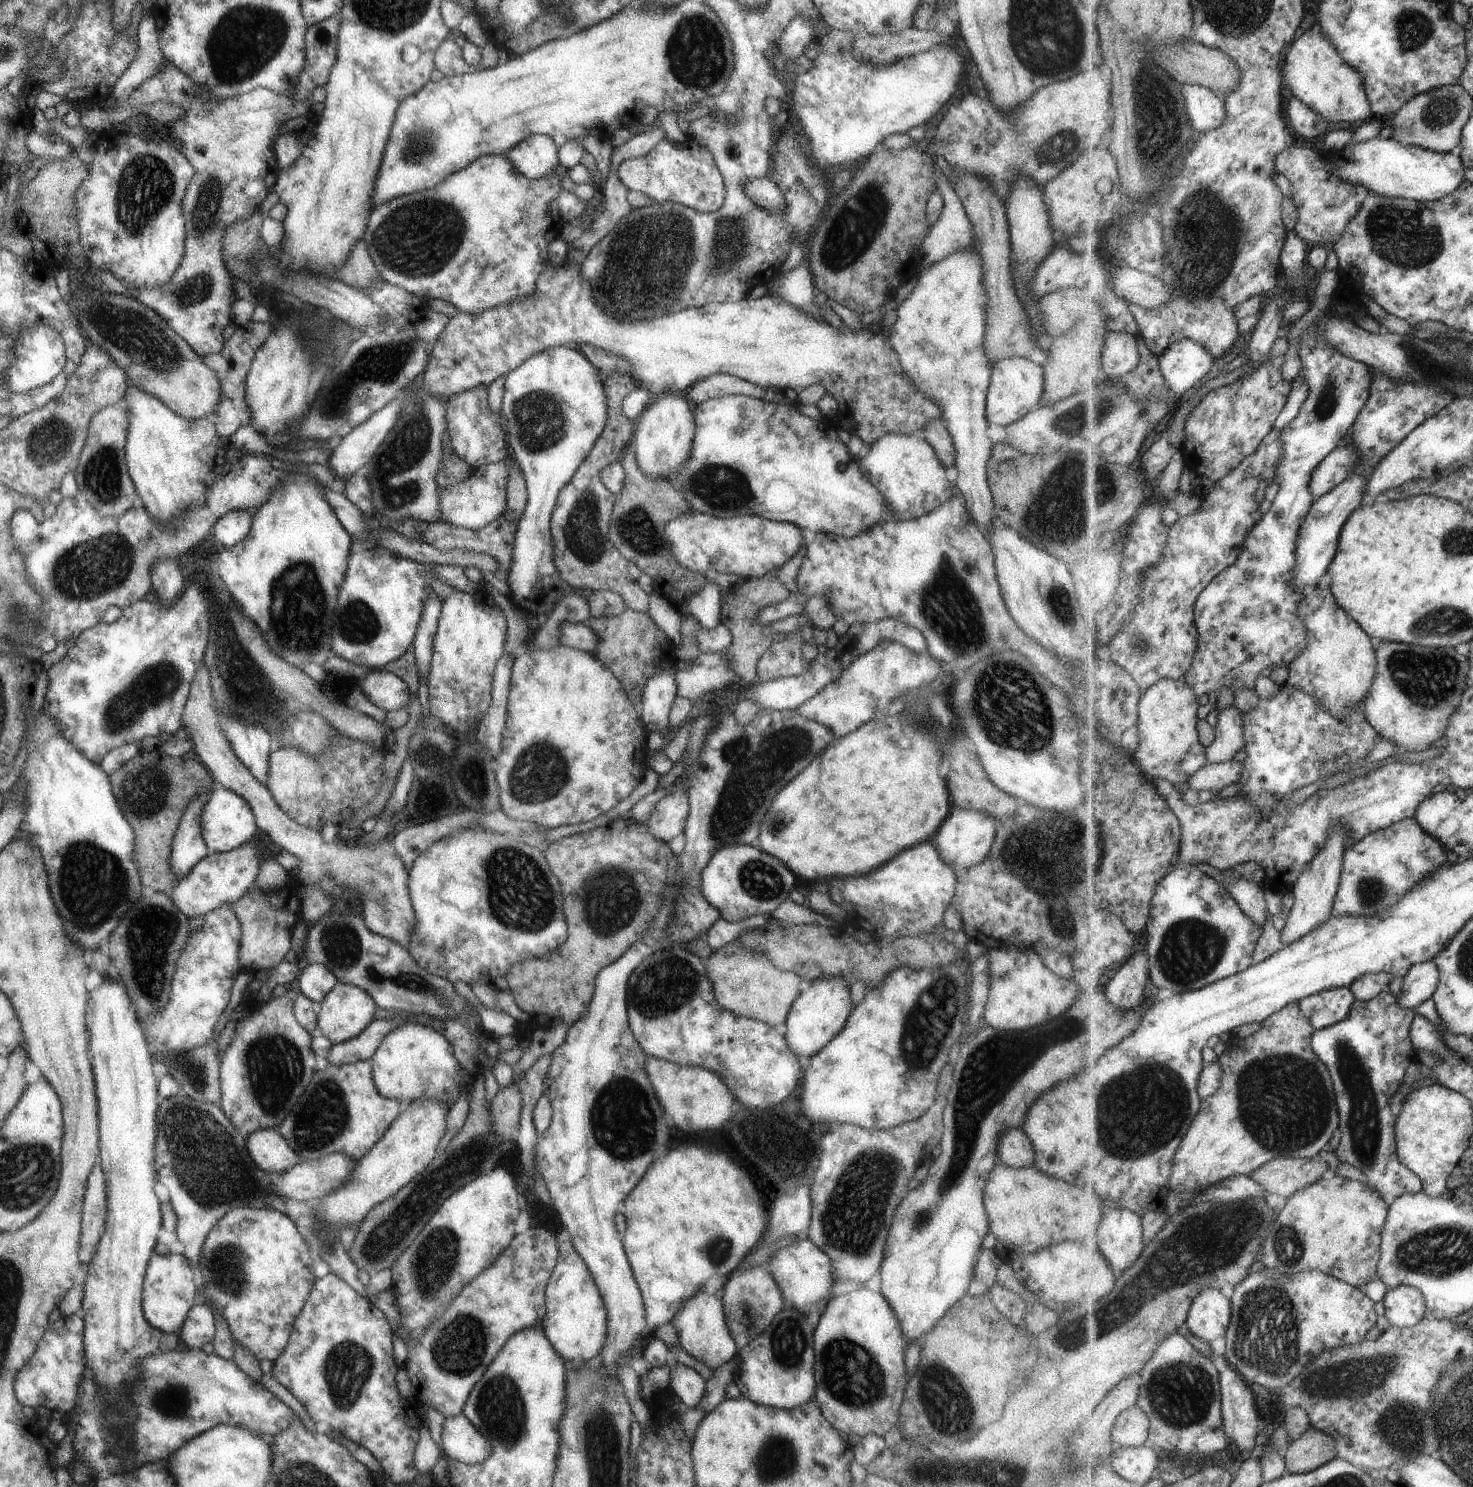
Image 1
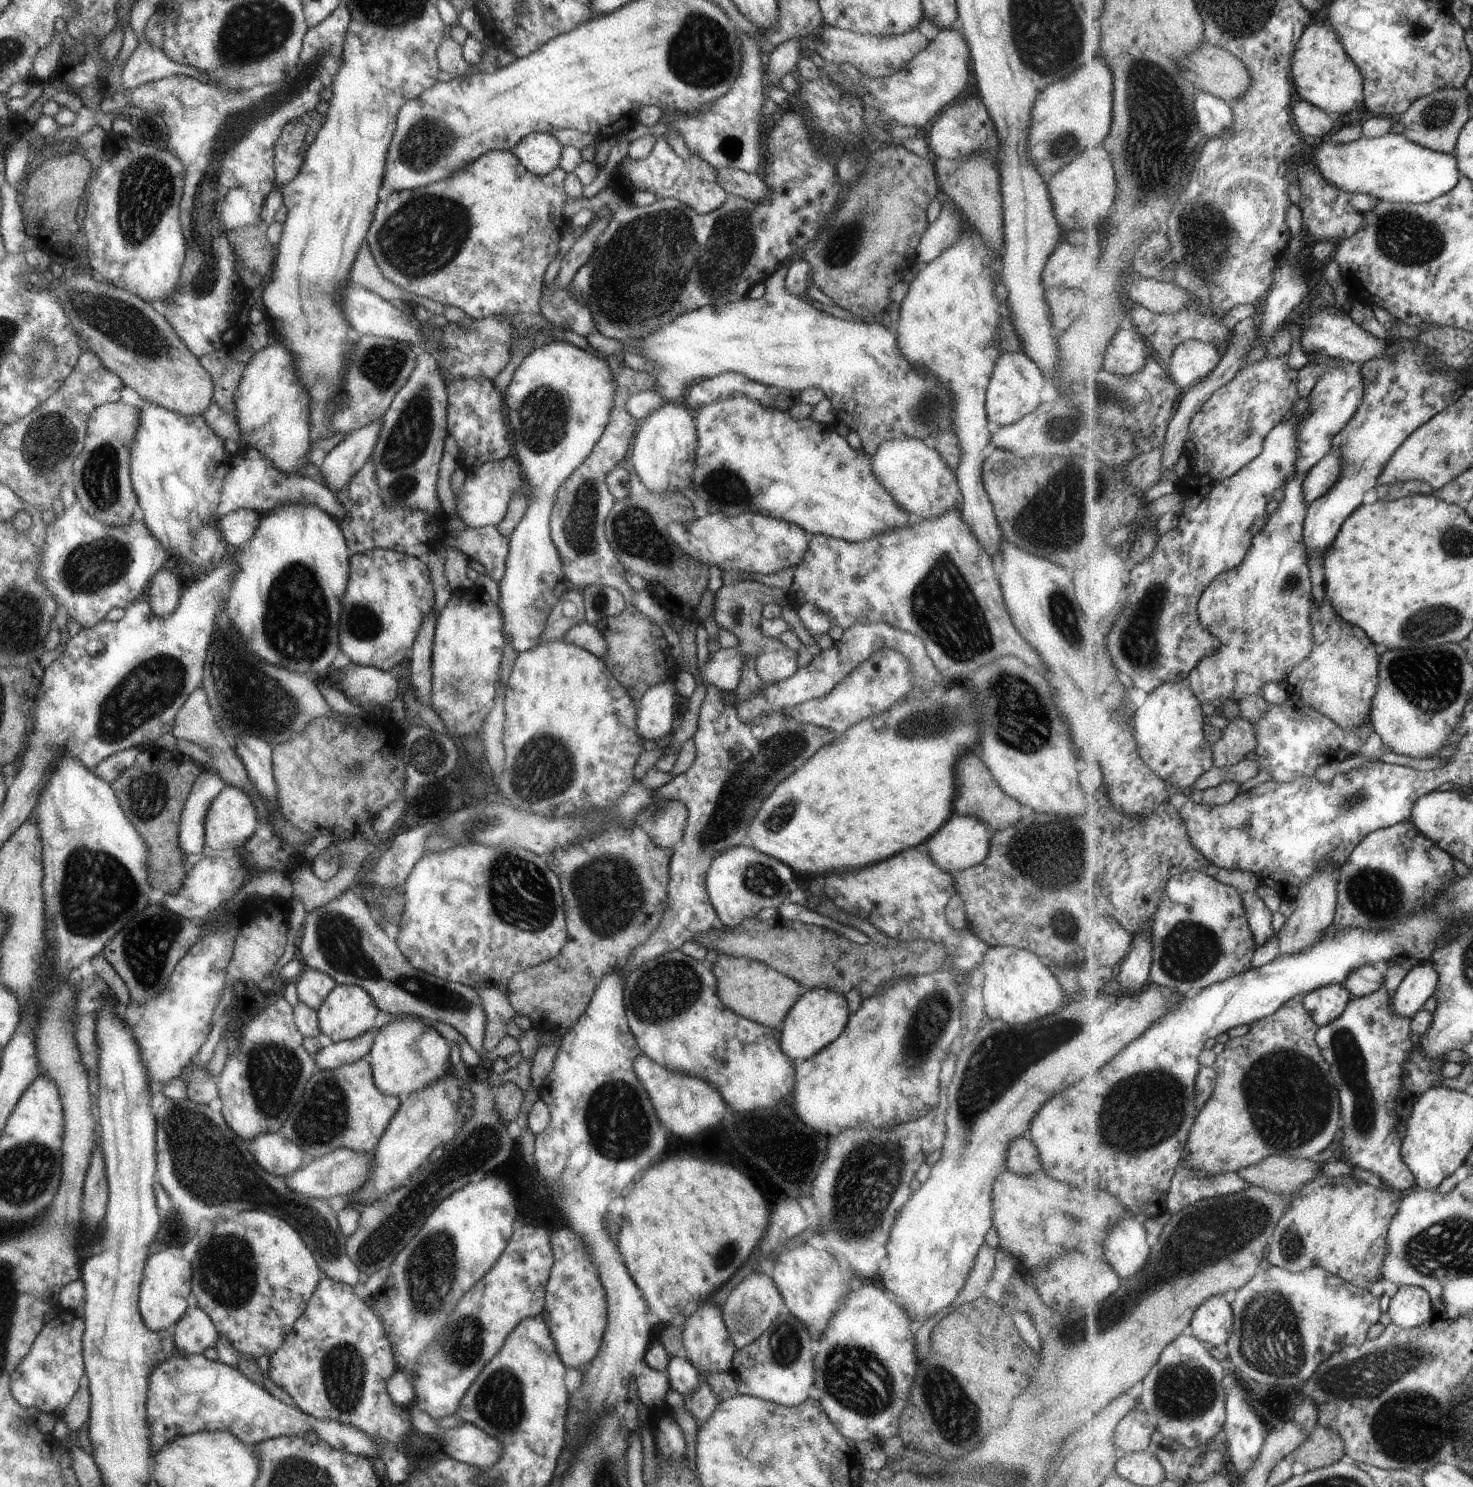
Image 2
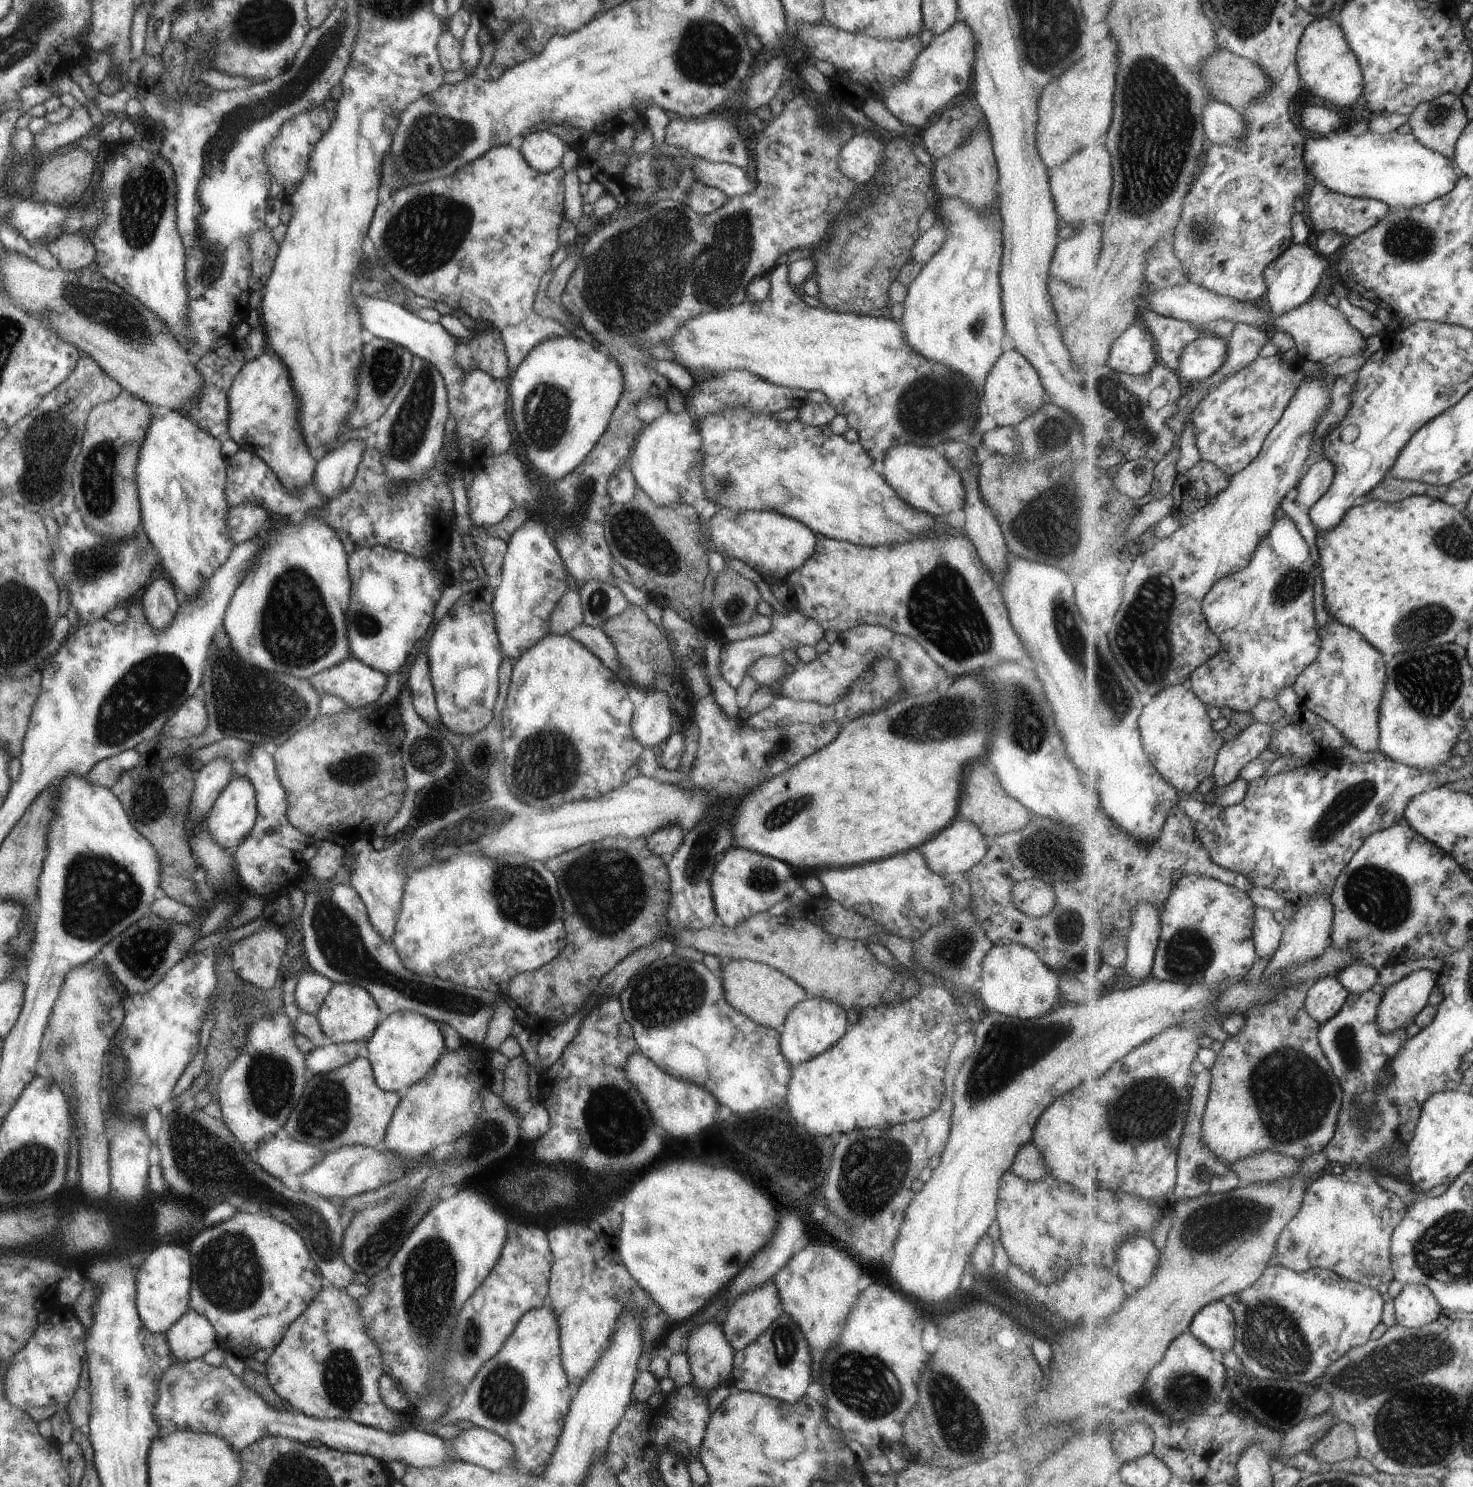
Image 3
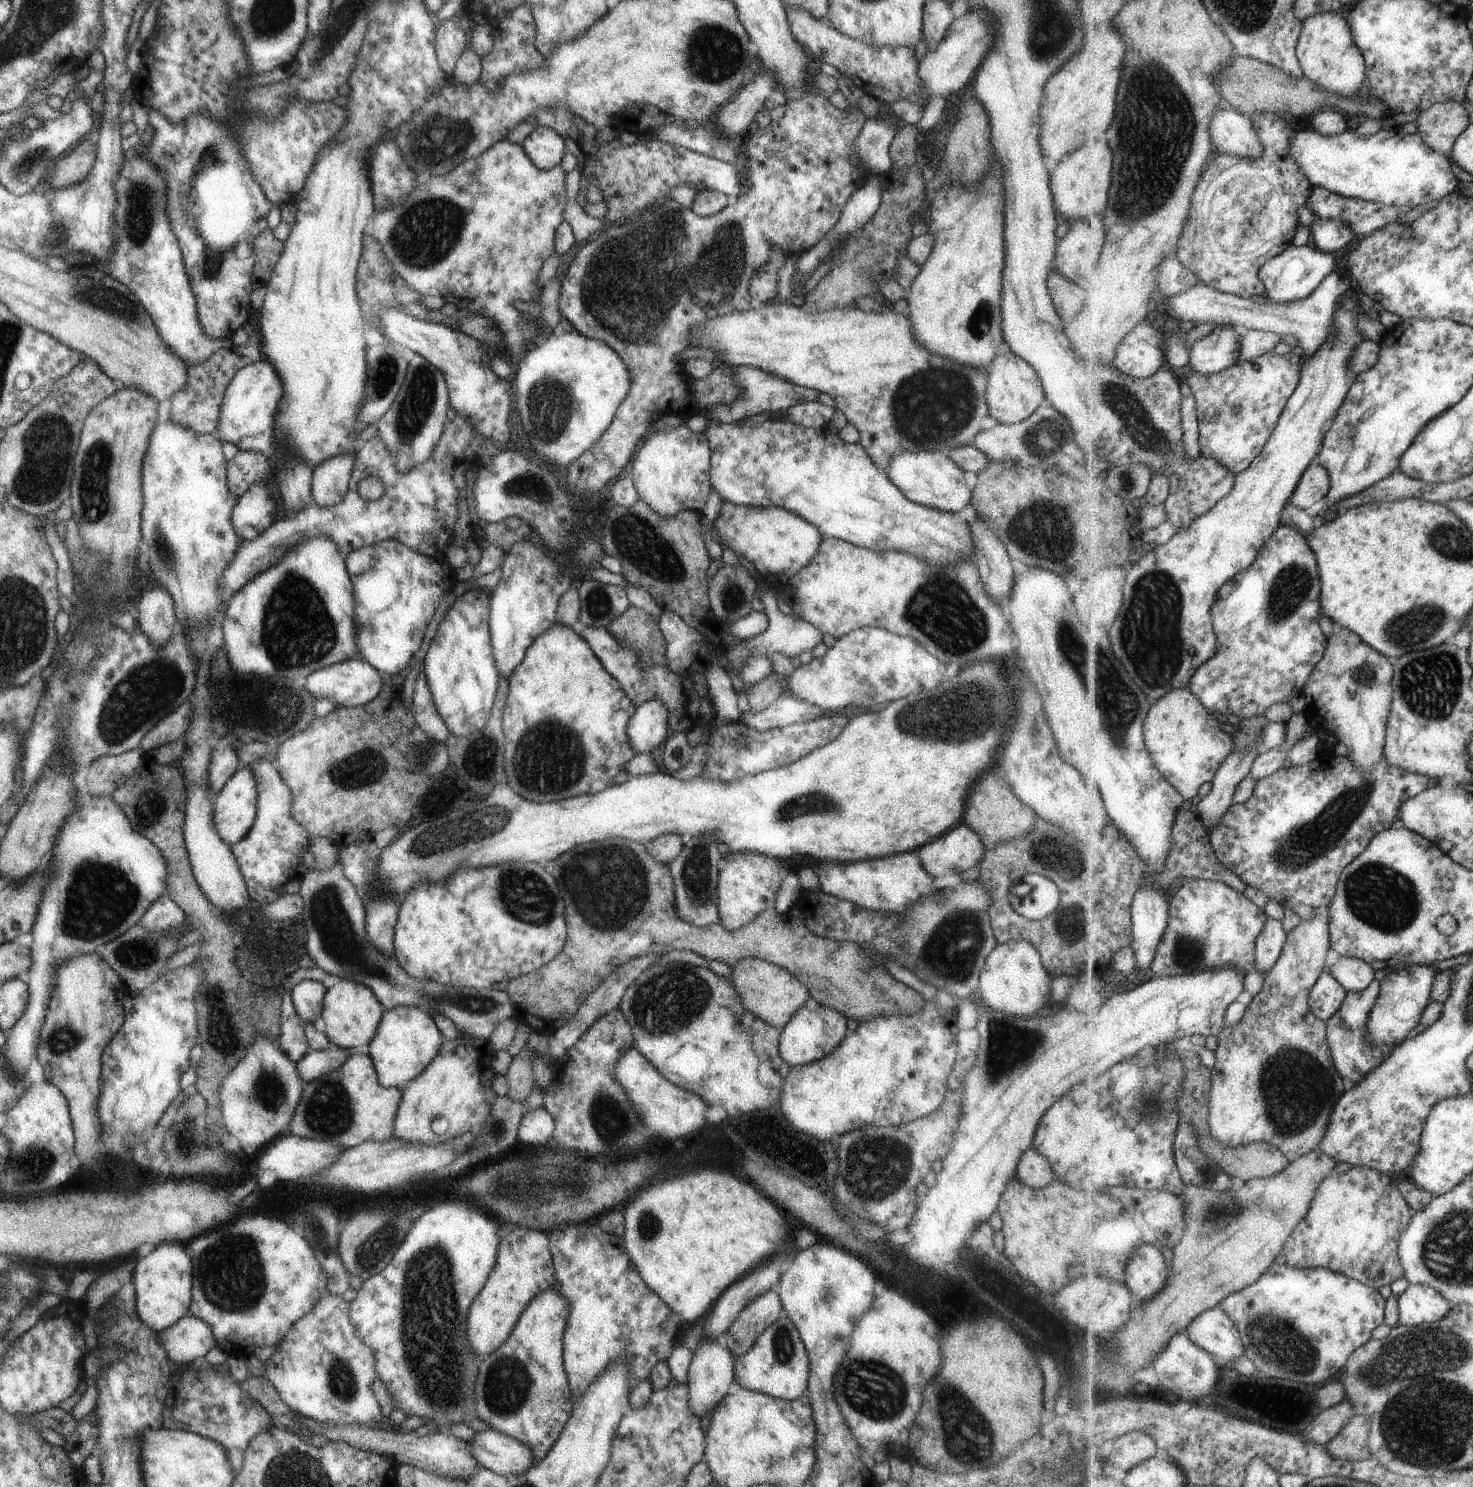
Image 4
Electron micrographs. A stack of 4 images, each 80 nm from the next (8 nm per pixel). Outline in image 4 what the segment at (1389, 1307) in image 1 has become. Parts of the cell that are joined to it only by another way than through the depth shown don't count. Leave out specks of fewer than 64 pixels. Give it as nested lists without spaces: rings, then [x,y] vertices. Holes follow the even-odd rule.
[[[1410,1284],[1398,1297],[1398,1308],[1399,1325],[1413,1328],[1445,1319],[1454,1306],[1451,1306],[1451,1302],[1433,1287]]]

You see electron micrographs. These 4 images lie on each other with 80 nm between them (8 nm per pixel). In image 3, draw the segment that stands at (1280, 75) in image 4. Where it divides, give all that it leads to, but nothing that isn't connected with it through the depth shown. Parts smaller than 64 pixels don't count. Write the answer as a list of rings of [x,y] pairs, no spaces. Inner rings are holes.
[[[1221,49],[1212,56],[1212,59],[1206,64],[1202,76],[1215,100],[1231,105],[1242,115],[1247,107],[1254,105],[1264,96],[1264,93],[1269,93],[1272,88],[1272,78],[1263,67],[1260,67],[1260,64],[1237,56],[1227,49]]]

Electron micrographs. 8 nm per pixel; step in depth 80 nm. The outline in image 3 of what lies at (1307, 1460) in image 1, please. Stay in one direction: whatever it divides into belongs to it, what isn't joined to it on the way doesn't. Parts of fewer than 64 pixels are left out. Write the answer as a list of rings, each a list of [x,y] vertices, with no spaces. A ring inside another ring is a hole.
[[[1343,1421],[1333,1425],[1333,1428],[1330,1428],[1330,1431],[1311,1450],[1324,1463],[1356,1459],[1360,1456],[1360,1444],[1355,1427]]]

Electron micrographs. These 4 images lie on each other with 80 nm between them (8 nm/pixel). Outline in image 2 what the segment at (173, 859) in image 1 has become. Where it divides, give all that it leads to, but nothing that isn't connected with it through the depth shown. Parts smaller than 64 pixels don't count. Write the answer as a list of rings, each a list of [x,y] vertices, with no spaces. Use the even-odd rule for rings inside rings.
[[[202,768],[187,799],[184,801],[178,823],[177,848],[187,856],[202,856],[203,824],[213,798],[224,788],[215,772]]]

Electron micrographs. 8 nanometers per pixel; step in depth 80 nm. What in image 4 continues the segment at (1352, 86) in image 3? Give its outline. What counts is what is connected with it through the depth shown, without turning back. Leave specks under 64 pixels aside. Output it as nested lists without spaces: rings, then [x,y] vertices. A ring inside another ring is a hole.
[[[1343,9],[1306,19],[1303,22],[1303,32],[1296,52],[1302,64],[1304,77],[1313,80],[1317,86],[1329,92],[1337,92],[1341,96],[1353,96],[1362,92],[1367,86],[1366,60],[1362,50],[1355,44],[1351,26]]]

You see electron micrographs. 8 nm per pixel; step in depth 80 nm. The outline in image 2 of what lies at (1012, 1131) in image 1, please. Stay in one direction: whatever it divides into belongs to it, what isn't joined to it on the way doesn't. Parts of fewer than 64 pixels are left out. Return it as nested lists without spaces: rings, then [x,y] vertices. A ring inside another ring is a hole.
[[[1026,1135],[1017,1136],[1009,1142],[1003,1164],[1014,1174],[1033,1174],[1040,1170],[1037,1151]]]

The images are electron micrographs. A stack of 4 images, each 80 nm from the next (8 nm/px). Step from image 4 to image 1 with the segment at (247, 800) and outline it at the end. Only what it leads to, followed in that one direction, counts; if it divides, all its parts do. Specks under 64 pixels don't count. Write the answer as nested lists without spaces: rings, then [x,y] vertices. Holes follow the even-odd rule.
[[[225,789],[213,790],[207,796],[207,802],[203,802],[199,812],[199,832],[203,844],[212,853],[228,852],[259,833],[247,802]]]

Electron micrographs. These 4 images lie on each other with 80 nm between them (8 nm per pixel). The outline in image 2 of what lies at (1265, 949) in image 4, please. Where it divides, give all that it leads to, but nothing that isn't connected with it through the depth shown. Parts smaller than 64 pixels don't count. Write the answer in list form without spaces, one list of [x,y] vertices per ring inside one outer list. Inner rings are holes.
[[[1240,892],[1245,902],[1247,920],[1250,922],[1251,931],[1254,933],[1257,946],[1267,944],[1273,936],[1277,936],[1273,928],[1273,912],[1267,908],[1265,900],[1257,896],[1256,892]]]

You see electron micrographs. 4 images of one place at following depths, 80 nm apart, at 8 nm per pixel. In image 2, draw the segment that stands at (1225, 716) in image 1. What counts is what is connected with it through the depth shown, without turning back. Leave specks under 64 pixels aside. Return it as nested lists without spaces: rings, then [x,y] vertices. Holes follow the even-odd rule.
[[[1239,717],[1228,722],[1223,728],[1223,738],[1213,746],[1214,766],[1223,768],[1245,760],[1251,752],[1255,753],[1257,742],[1255,726],[1249,720]]]

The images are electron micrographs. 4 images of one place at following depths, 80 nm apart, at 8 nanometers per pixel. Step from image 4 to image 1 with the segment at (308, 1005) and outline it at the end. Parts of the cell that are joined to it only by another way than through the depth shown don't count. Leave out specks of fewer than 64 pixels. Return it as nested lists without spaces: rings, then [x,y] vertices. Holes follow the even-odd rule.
[[[317,962],[308,963],[294,981],[298,992],[319,1004],[335,984],[338,984],[337,978],[323,964]]]

